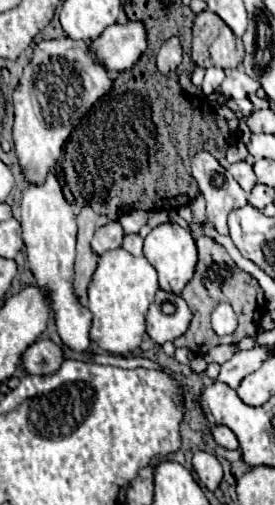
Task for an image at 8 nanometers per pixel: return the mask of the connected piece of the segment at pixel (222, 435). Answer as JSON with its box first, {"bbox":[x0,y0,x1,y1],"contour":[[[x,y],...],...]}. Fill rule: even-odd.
{"bbox":[211,426,239,450],"contour":[[[213,426],[213,428],[211,428],[211,436],[213,436],[213,440],[215,440],[219,446],[223,446],[223,448],[227,448],[227,450],[237,450],[237,448],[239,448],[237,436],[235,436],[233,430],[229,430],[227,426]]]}

